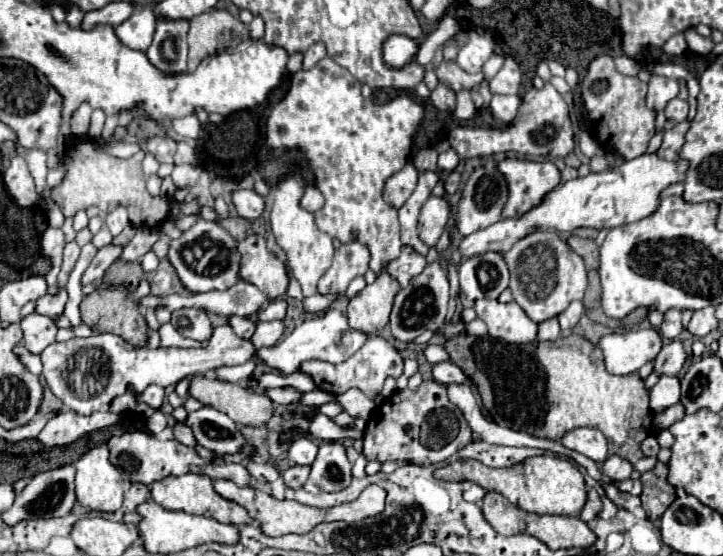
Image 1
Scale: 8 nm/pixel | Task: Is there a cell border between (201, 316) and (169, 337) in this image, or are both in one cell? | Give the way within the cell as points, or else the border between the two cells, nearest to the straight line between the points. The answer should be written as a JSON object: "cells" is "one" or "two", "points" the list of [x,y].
{"cells":"two","points":[[170,322],[171,325],[173,325],[173,327],[181,335],[183,335],[183,337],[187,338],[187,341],[206,342]]}

